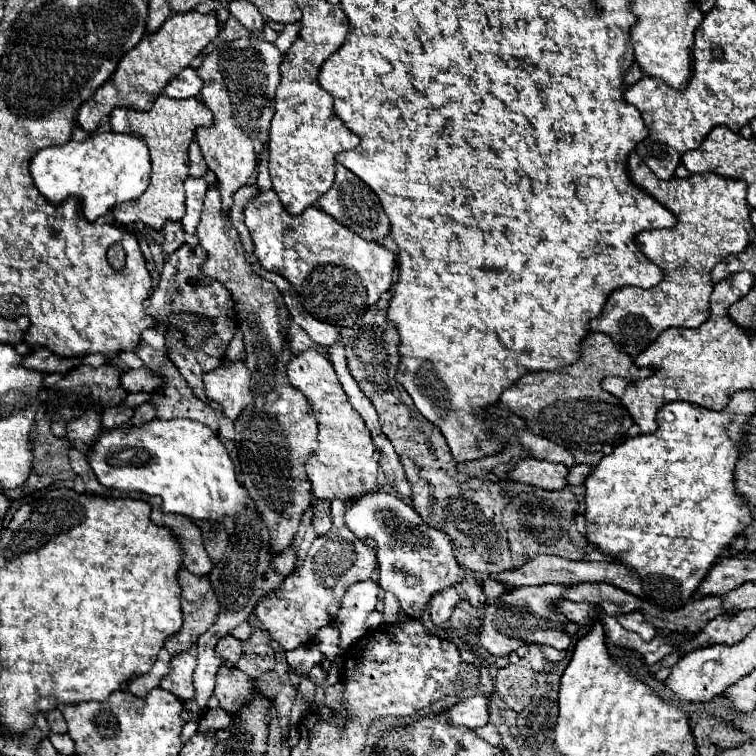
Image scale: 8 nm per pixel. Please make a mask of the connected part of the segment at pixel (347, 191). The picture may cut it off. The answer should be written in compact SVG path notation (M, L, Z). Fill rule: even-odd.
M336 165L334 185L328 189L328 193L324 193L320 197L318 205L322 211L326 211L330 217L334 217L340 225L348 227L350 231L354 231L356 235L360 235L366 241L382 243L384 237L390 235L390 221L382 209L378 195L358 175L348 171L344 165Z

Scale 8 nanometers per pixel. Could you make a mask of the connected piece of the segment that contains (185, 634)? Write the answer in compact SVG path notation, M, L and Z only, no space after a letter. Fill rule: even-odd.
M180 567L178 571L178 583L182 587L182 613L184 613L184 625L178 633L166 639L164 647L176 655L180 651L186 651L196 643L196 639L208 631L208 627L214 623L218 615L218 599L214 595L214 587L210 583L210 577L194 575Z

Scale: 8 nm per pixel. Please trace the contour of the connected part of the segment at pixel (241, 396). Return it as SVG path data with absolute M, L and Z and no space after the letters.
M244 363L234 367L218 367L204 375L204 393L210 401L222 407L222 417L236 421L238 415L252 403L250 373Z

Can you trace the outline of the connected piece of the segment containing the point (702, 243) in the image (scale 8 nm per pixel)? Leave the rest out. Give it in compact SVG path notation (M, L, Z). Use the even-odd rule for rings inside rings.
M630 153L628 157L628 173L642 191L658 199L658 203L678 219L670 229L642 231L636 235L636 245L662 269L664 279L650 289L616 289L608 297L602 313L590 321L590 331L610 335L630 357L636 357L648 349L662 331L670 327L700 327L706 321L710 307L708 299L714 287L710 281L712 267L724 261L730 253L740 253L750 239L754 239L754 229L748 217L750 207L746 203L746 183L740 179L702 173L686 179L672 177L662 181L636 153Z

